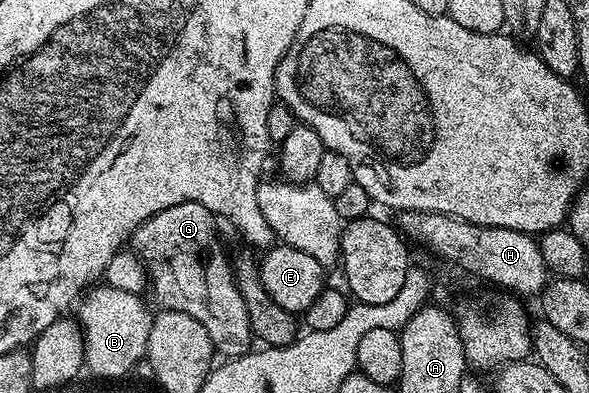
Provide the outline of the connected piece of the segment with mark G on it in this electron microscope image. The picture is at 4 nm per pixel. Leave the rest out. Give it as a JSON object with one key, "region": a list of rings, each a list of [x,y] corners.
{"region":[[[173,204],[173,208],[157,212],[157,216],[138,226],[129,239],[129,246],[147,271],[149,294],[155,297],[156,307],[193,316],[193,320],[209,332],[212,347],[230,360],[252,349],[253,335],[249,311],[235,283],[232,259],[227,259],[219,243],[215,222],[216,214],[209,212],[205,204]]]}

